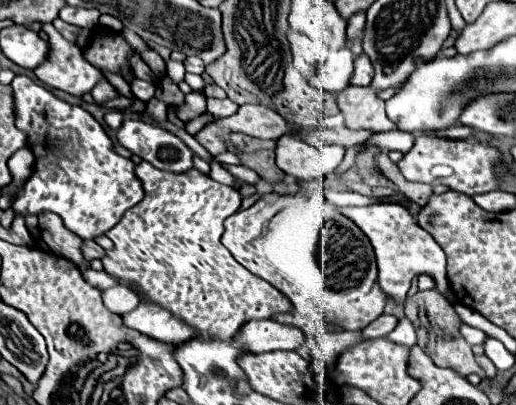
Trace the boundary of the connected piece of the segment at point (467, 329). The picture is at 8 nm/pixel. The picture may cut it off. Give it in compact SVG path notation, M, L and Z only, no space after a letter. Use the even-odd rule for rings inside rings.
M462 324L462 328L460 328L460 332L462 332L462 336L466 338L466 342L468 344L478 344L478 346L482 346L484 342L486 342L486 334L482 332L482 330L478 330L478 328L472 328L472 326L468 326L468 324Z

